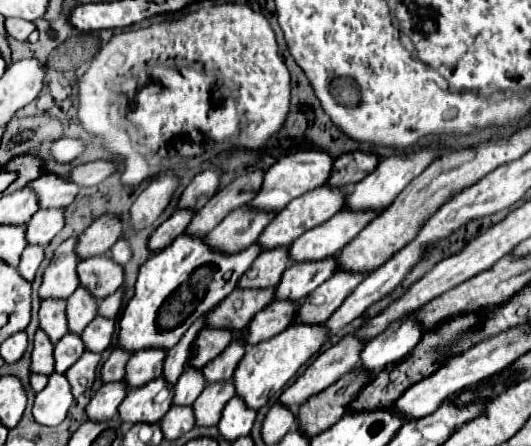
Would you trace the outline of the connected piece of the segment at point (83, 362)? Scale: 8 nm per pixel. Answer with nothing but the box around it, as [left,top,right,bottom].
[65,351,101,397]

